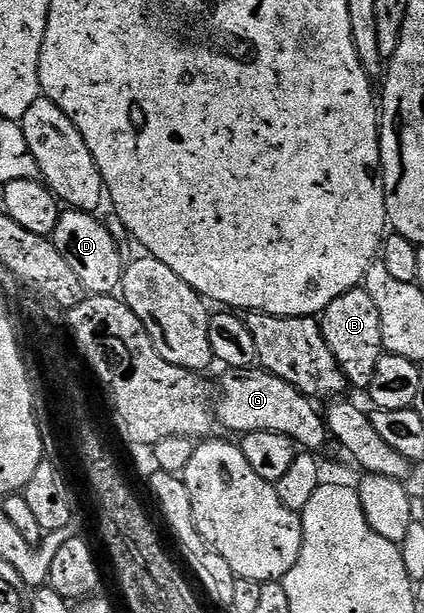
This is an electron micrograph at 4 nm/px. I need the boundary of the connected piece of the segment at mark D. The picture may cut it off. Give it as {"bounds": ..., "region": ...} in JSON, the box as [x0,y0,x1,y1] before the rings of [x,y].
{"bounds":[52,210,123,295],"region":[[[62,210],[57,227],[52,233],[53,244],[63,253],[63,261],[75,269],[75,277],[84,285],[86,292],[94,295],[112,295],[121,286],[123,264],[119,249],[111,233],[96,214],[88,211]]]}

